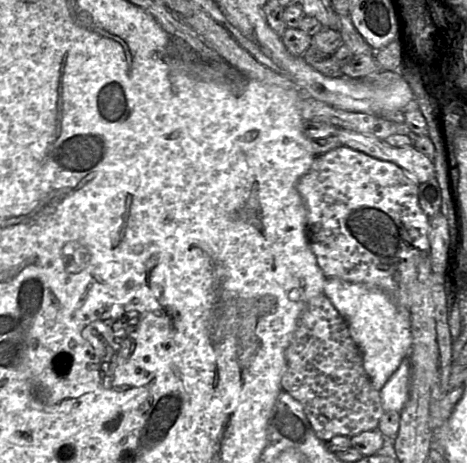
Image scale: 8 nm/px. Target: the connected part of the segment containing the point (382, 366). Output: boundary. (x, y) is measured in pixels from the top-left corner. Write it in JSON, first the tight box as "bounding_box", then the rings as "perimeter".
{"bounding_box":[323,278,412,391],"perimeter":[[[327,278],[323,294],[346,321],[350,336],[361,353],[364,370],[373,388],[381,391],[410,351],[412,322],[409,311],[396,305],[379,288],[338,278]]]}

